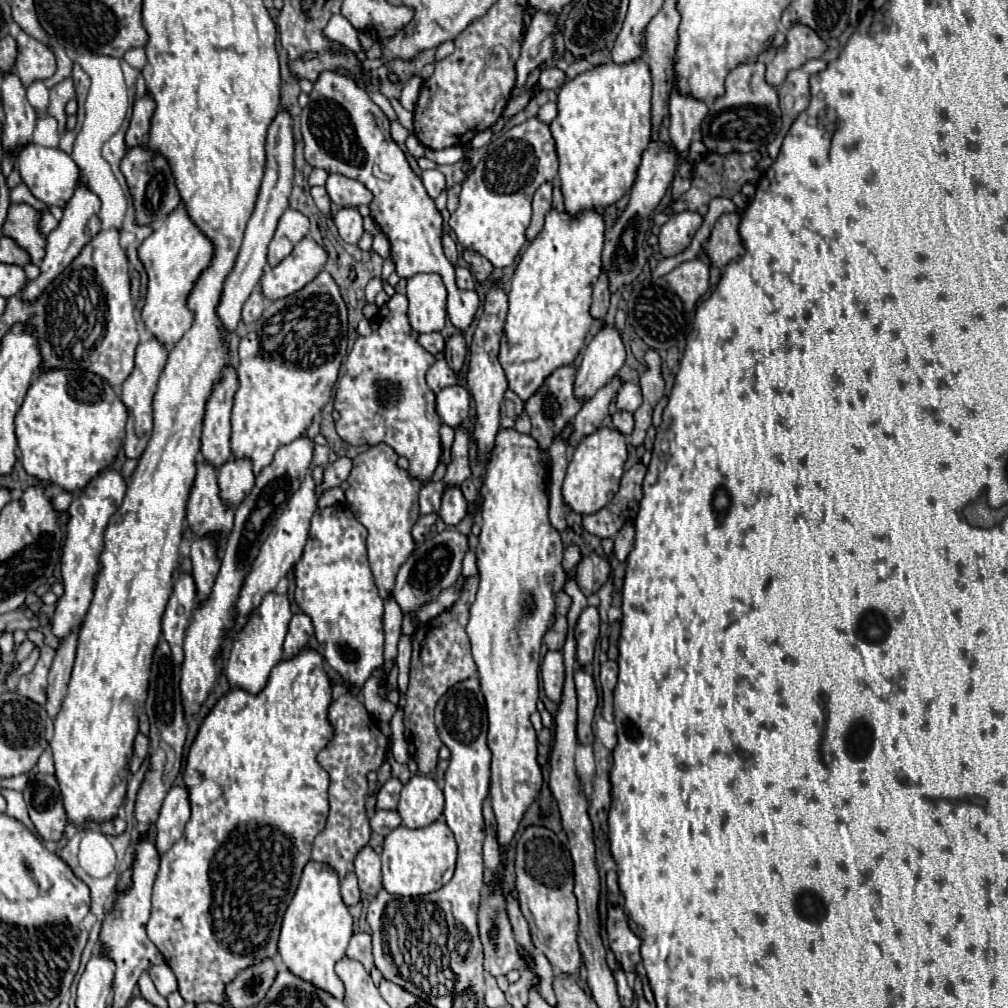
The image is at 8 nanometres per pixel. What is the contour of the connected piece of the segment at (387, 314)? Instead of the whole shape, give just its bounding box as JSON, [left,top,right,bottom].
[335,294,441,484]

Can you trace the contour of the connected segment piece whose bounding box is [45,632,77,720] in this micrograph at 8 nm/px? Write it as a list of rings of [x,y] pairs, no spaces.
[[[71,632],[69,638],[65,638],[61,642],[61,646],[57,648],[57,654],[55,654],[51,672],[49,672],[45,710],[51,720],[57,718],[57,714],[61,710],[61,702],[67,692],[67,682],[71,678],[71,668],[73,668],[73,660],[75,660],[75,646],[77,646],[77,632]]]

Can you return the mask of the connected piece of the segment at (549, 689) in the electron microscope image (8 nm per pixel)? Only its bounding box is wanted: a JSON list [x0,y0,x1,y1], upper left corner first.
[541,652,563,702]

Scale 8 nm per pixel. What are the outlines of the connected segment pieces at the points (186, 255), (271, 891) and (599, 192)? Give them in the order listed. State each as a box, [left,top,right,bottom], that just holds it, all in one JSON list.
[[137,204,213,348],[147,648,333,1004],[551,58,651,214]]

